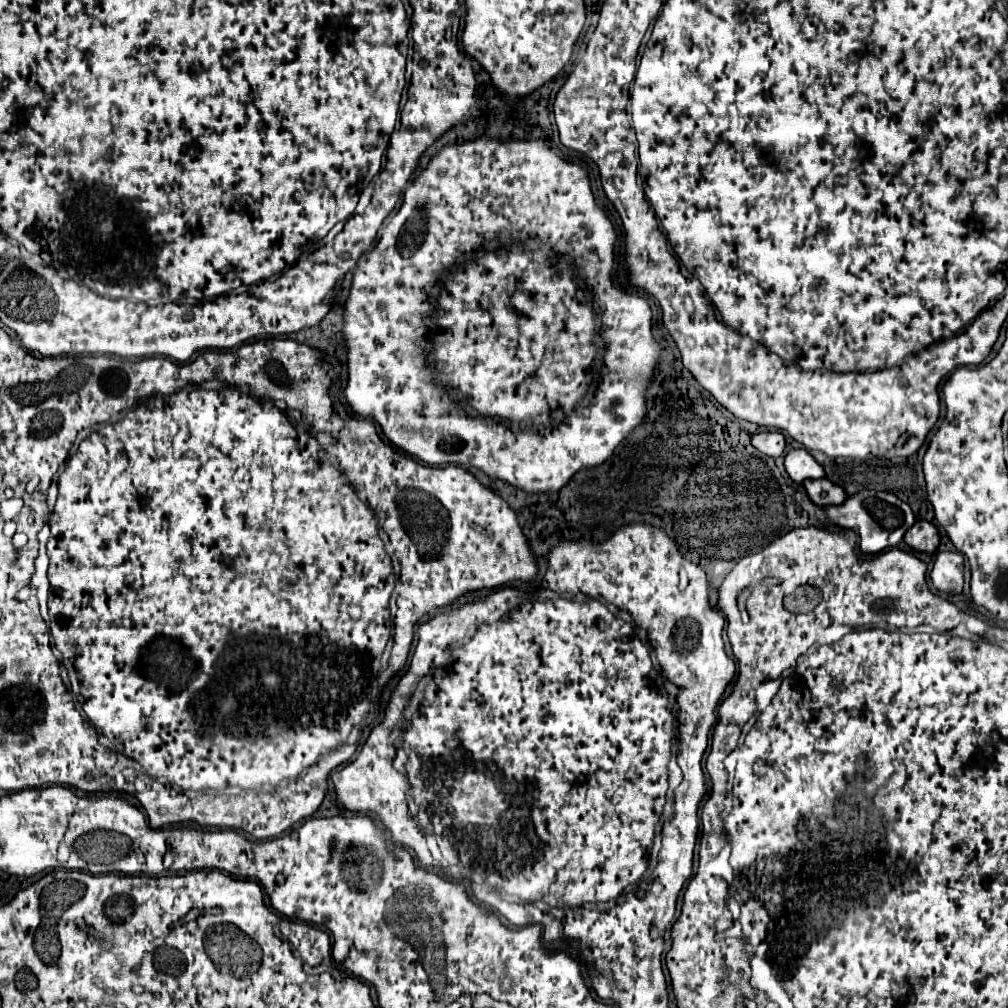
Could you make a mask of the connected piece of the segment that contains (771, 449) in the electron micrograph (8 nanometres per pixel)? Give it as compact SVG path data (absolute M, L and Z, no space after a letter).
M758 432L752 436L752 446L772 458L778 458L784 452L784 436L782 432Z

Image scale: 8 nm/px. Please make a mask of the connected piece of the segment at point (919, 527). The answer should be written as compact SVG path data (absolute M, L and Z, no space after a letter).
M918 520L904 536L904 542L914 548L914 550L922 550L922 552L934 552L940 544L938 538L938 530L934 524L926 522L926 520Z

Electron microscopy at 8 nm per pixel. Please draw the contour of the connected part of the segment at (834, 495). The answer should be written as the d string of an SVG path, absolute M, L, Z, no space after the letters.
M828 478L822 480L804 480L804 488L810 496L810 500L816 506L826 506L826 504L842 504L846 500L846 492L832 484Z

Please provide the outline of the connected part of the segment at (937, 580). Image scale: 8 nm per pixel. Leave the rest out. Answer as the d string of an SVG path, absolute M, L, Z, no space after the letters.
M940 552L934 560L932 568L932 584L940 594L958 594L962 592L962 572L964 572L964 558L958 552Z

